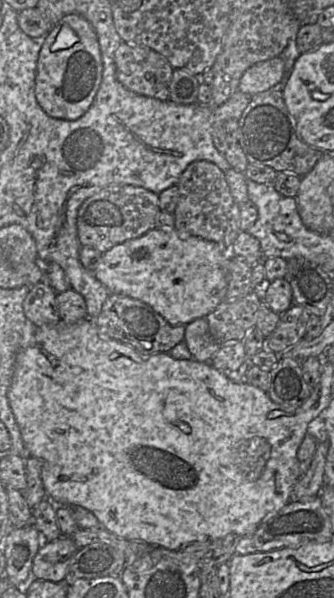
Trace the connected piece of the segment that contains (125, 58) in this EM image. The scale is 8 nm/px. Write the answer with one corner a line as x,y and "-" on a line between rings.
121,42
114,54
117,80
128,90
159,100
169,99
173,68
156,51

